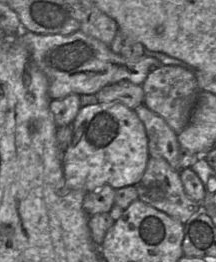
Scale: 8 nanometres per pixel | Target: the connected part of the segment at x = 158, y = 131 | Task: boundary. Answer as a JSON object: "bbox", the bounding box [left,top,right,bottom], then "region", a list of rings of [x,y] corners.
{"bbox":[134,104,183,170],"region":[[[144,104],[134,109],[137,116],[144,124],[150,157],[164,158],[173,169],[183,170],[179,163],[180,145],[177,135],[166,121],[151,111]]]}

